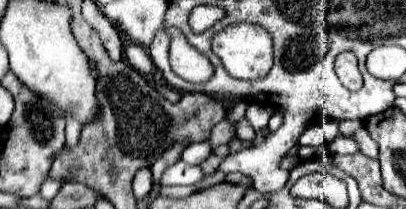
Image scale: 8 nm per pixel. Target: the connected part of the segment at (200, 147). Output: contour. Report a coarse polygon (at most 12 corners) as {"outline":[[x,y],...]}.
{"outline":[[207,142],[189,144],[181,160],[203,164],[213,148]]}

